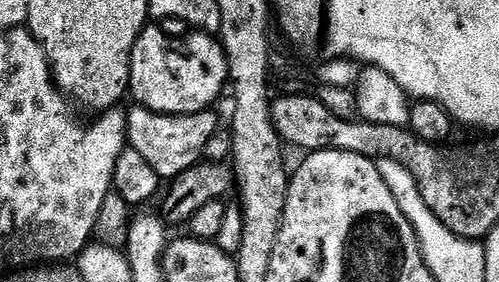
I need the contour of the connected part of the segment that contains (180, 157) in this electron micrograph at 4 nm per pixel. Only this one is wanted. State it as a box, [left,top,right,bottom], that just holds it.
[127,104,220,180]

